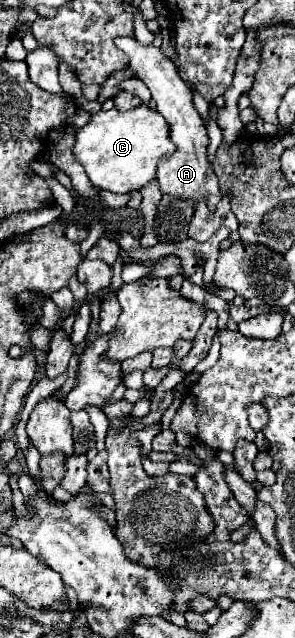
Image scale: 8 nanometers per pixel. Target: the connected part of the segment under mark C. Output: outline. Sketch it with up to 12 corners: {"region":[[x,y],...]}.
{"region":[[146,104],[92,114],[74,160],[98,190],[140,190],[176,146]]}

